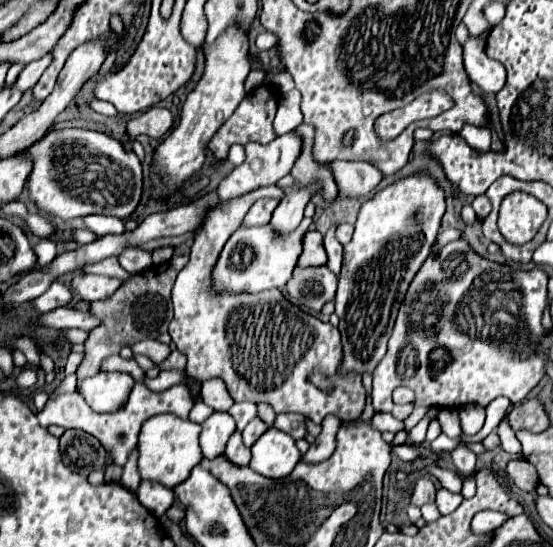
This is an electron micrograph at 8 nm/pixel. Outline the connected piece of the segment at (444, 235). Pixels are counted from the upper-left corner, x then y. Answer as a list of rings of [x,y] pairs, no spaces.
[[[448,228],[448,230],[444,230],[444,232],[440,232],[438,234],[438,242],[434,244],[434,250],[438,250],[438,248],[442,248],[446,242],[452,242],[452,240],[458,240],[462,236],[462,230],[456,230],[456,228]]]

